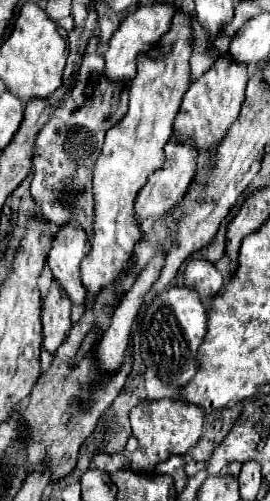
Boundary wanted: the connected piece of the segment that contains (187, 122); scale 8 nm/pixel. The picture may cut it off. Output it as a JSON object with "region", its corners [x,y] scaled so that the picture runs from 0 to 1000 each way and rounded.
{"region":[[[819,110],[796,130],[730,158],[678,194],[663,226],[641,246],[641,269],[663,281],[700,277],[737,305],[767,305],[796,297],[826,277],[833,261],[878,242],[900,202],[907,202],[907,170],[915,170],[915,130],[863,126],[848,110]]]}

